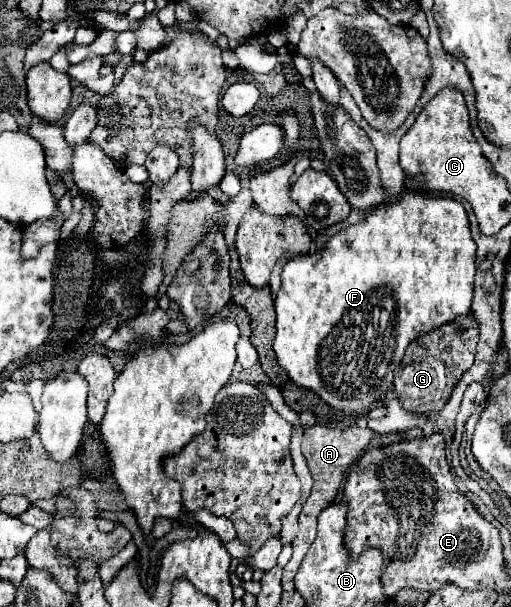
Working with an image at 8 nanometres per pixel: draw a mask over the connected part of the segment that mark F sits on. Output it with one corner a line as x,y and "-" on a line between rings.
412,182
412,188
408,194
400,194
396,202
376,208
374,212
368,214
366,220
358,222
356,226
346,228
344,232
332,236
326,244
326,248
314,252
314,254
304,254
298,256
296,260
290,260
284,270
282,270
282,288
276,296
276,338
274,338
274,352
278,364
286,370
290,380
300,386
316,392
334,412
346,412
346,414
368,414
368,406
374,404
376,400
382,400
388,390
394,386
394,370
404,358
404,352
408,344
420,336
428,334
434,328
452,322
458,316
468,316
470,314
470,304
474,296
474,274
476,274
476,244
470,236
470,226
468,226
468,214
464,206
452,198
428,198
422,196
418,182

